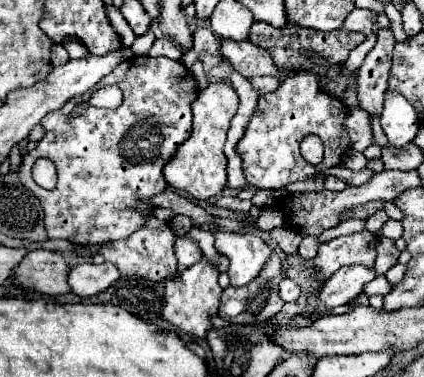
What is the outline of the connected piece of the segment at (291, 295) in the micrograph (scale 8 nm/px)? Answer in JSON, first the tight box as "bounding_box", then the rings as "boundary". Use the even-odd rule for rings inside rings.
{"bounding_box":[279,278,301,302],"boundary":[[[285,278],[285,280],[279,284],[279,296],[281,296],[283,302],[293,302],[293,300],[299,298],[299,294],[301,294],[301,288],[299,288],[293,280]]]}

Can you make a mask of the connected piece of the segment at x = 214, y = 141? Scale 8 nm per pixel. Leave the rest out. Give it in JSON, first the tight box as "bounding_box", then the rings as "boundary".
{"bounding_box":[163,82,239,200],"boundary":[[[213,82],[205,90],[197,94],[197,100],[191,104],[193,108],[193,132],[189,140],[185,140],[175,156],[165,164],[163,174],[165,180],[177,188],[187,192],[197,200],[207,200],[211,196],[221,194],[227,184],[227,158],[223,154],[223,144],[227,140],[227,130],[231,118],[237,114],[239,96],[229,82]]]}

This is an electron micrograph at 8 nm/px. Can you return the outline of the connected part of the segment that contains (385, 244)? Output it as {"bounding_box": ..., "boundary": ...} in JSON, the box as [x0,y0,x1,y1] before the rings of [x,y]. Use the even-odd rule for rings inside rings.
{"bounding_box":[375,238,399,274],"boundary":[[[379,238],[377,254],[379,254],[377,260],[375,260],[375,272],[377,272],[377,274],[385,274],[391,266],[397,264],[399,250],[395,248],[393,240],[389,240],[389,238]]]}

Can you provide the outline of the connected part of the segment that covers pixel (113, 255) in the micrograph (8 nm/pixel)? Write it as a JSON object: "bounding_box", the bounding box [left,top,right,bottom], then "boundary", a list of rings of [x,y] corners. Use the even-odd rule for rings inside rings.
{"bounding_box":[101,216,177,282],"boundary":[[[149,216],[145,226],[141,226],[137,232],[133,232],[129,238],[103,244],[101,254],[105,256],[107,262],[113,262],[119,268],[121,276],[143,276],[151,282],[159,282],[163,278],[173,278],[177,274],[173,240],[175,240],[175,234],[171,232],[169,224],[157,220],[155,216]]]}

